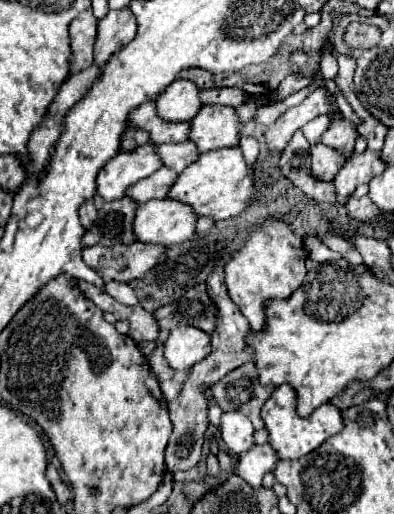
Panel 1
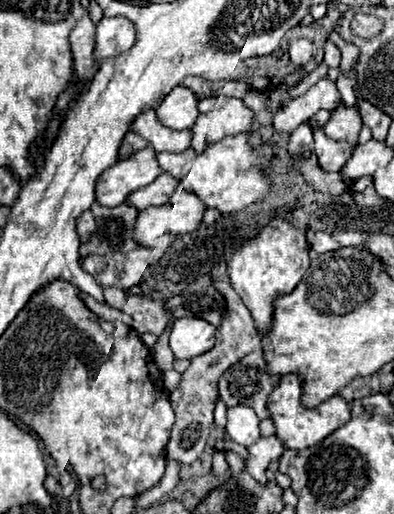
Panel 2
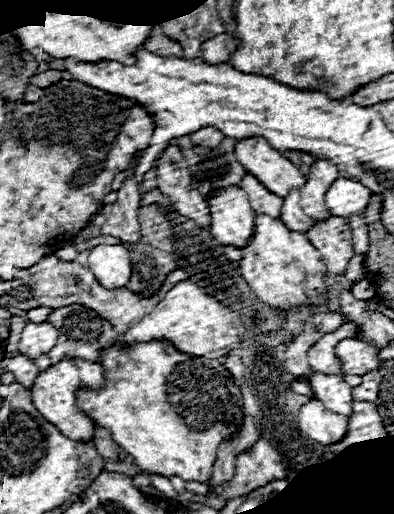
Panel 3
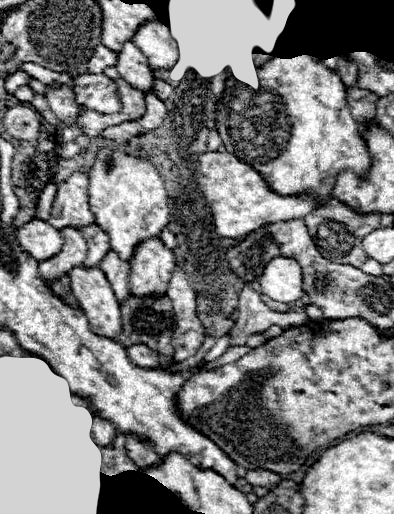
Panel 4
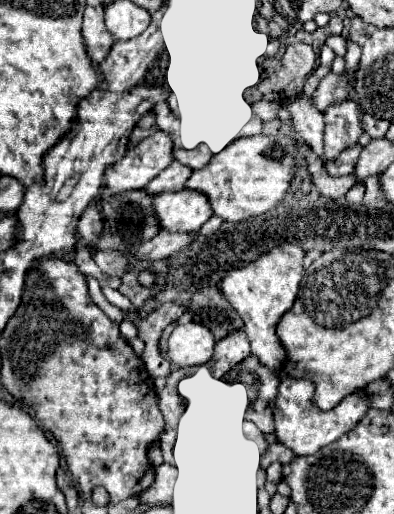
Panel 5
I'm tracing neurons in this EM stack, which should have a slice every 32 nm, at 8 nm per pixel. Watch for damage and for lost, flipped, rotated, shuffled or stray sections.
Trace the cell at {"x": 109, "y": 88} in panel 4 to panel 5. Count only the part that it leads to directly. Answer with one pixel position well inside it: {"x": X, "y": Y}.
{"x": 343, "y": 123}

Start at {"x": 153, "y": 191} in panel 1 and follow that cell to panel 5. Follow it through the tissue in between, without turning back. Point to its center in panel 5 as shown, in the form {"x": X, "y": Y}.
{"x": 172, "y": 179}

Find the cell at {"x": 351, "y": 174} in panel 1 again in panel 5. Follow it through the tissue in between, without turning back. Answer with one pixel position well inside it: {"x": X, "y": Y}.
{"x": 379, "y": 154}

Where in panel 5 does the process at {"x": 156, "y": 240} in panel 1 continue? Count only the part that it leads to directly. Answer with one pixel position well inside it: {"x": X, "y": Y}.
{"x": 179, "y": 212}

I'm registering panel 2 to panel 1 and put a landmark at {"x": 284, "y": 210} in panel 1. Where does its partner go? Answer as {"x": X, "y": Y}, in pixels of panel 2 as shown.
{"x": 288, "y": 202}

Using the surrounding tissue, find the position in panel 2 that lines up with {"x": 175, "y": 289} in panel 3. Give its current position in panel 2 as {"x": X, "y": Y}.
{"x": 233, "y": 281}

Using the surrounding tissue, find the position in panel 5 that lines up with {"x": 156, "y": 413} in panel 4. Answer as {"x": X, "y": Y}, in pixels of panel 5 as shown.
{"x": 36, "y": 245}

